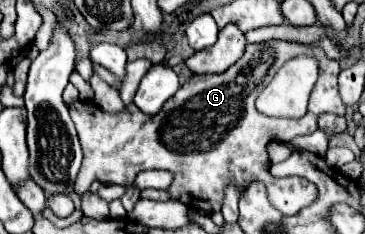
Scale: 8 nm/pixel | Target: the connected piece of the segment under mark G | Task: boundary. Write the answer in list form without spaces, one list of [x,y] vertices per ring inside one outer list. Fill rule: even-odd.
[[[270,40],[248,46],[244,56],[222,74],[194,74],[154,116],[146,116],[134,104],[126,106],[122,112],[108,114],[94,102],[72,102],[70,116],[76,124],[84,152],[82,168],[74,182],[74,192],[88,192],[94,180],[102,184],[128,186],[134,182],[136,174],[143,170],[170,170],[174,174],[174,182],[168,188],[172,198],[204,212],[216,212],[220,210],[224,186],[228,182],[236,182],[236,186],[242,190],[250,180],[268,178],[270,162],[266,146],[272,140],[270,136],[276,134],[276,138],[282,138],[282,142],[290,142],[296,136],[316,132],[316,118],[320,118],[320,114],[330,112],[344,116],[346,106],[338,94],[338,72],[340,64],[330,60],[320,46]],[[300,54],[316,56],[320,60],[320,78],[312,90],[306,116],[286,120],[260,114],[254,108],[254,100],[276,74],[276,70]]]

